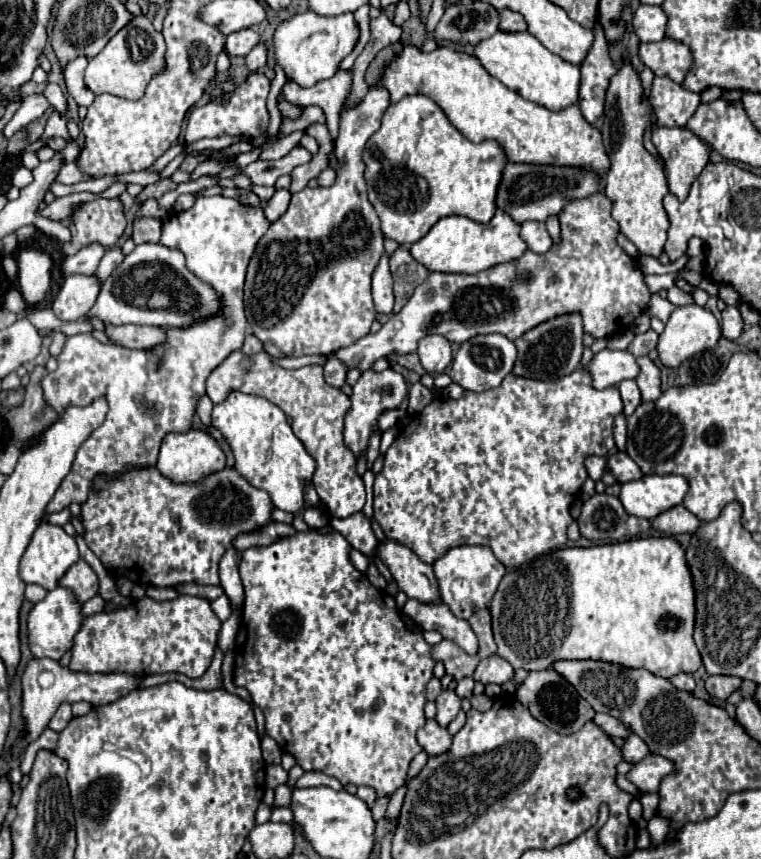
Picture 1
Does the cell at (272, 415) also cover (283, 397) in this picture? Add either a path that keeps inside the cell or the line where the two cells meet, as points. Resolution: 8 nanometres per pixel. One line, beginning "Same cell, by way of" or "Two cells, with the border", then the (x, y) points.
Two cells, with the border (240, 392), (264, 397), (272, 404), (278, 406), (287, 416), (287, 419), (289, 419), (292, 432), (302, 442)

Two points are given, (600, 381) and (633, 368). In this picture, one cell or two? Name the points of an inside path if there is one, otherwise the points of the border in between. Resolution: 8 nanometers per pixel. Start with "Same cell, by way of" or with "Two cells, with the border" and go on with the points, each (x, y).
Same cell, by way of (616, 372)

